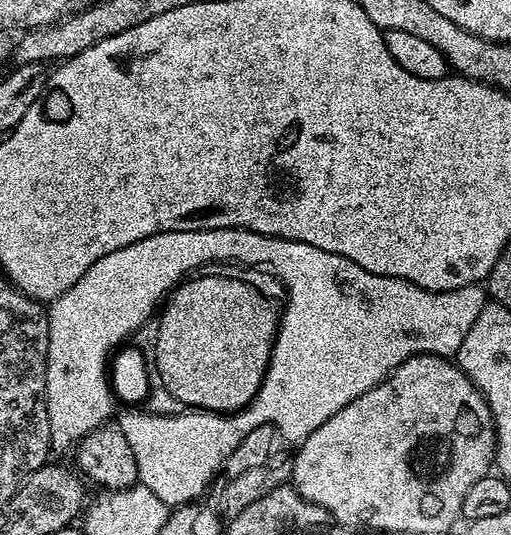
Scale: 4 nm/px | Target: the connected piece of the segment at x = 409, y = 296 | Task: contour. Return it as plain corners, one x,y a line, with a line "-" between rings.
220,228
219,230
193,230
192,232
160,232
156,236
148,236
144,240
136,240
136,244
128,244
128,248
120,248
120,252
108,252
108,256
100,256
100,260
96,260
96,264
92,264
92,268
88,268
88,272
84,272
84,276
80,276
80,280
76,284
72,284
72,288
68,288
68,292
64,292
60,297
49,303
46,407
50,417
50,445
55,451
66,449
69,451
71,448
77,447
83,434
92,432
96,427
103,425
109,419
106,417
113,412
116,398
112,393
111,380
108,377
108,363
111,361
115,351
127,341
125,338
133,330
140,329
149,320
150,313
152,313
152,318
155,311
159,309
163,299
187,276
201,271
210,263
230,264
230,262
239,262
238,266
242,268
258,267
261,270
270,271
282,282
285,290
284,302
285,304
287,303
286,311
284,309
281,311
278,335
274,338
274,351
270,357
270,366
266,370
262,387
258,389
256,396
244,409
237,412
181,412
174,415
156,415
142,408
130,408
126,410
128,411
127,414
122,414
116,419
118,429
124,432
124,436
128,436
128,444
132,444
132,452
136,456
138,482
150,488
169,508
185,506
193,503
195,501
193,498
200,497
205,492
206,485
213,480
214,473
222,465
222,469
227,465
228,459
231,457
229,454
238,445
241,447
251,435
258,432
261,426
266,426
271,422
282,433
284,441
300,444
312,432
316,432
316,428
320,428
320,424
324,424
324,420
332,420
332,416
336,416
336,412
340,412
340,408
352,404
352,400
364,396
364,392
368,392
373,386
379,386
397,366
404,364
404,360
408,360
417,354
437,354
440,358
450,358
457,355
460,344
464,344
464,336
468,336
468,328
472,328
472,324
476,324
476,316
480,316
482,309
488,305
487,291
478,284
456,288
455,290
425,290
416,284
405,282
399,278
389,278
388,276
380,276
379,274
368,272
364,268
360,268
360,264
352,264
352,260
348,260
344,256
336,256
332,252
324,252
324,248
312,248
312,244
300,244
296,240
264,236
251,230

